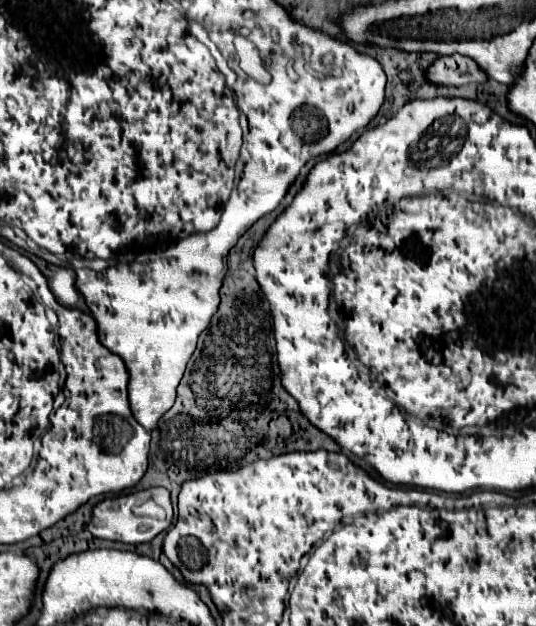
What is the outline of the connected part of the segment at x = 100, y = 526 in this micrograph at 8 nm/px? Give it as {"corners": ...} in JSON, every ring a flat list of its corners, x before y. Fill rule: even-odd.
{"corners":[[147,488,135,494,123,494,117,498,105,498,93,506,91,522,85,524,85,530,91,532,95,538,105,538,113,542,125,544,143,544,151,542,159,532,171,526,171,502,169,490,165,488]]}

